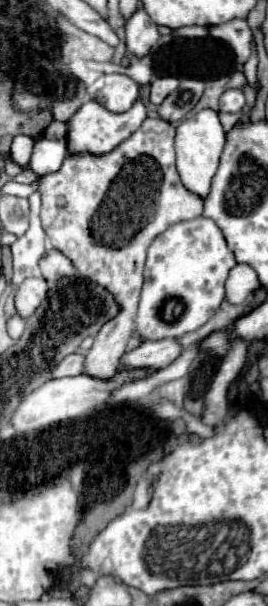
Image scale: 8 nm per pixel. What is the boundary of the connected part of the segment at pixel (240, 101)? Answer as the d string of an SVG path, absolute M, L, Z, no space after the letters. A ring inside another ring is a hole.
M230 88L220 96L222 112L238 112L244 106L244 92L240 88Z

